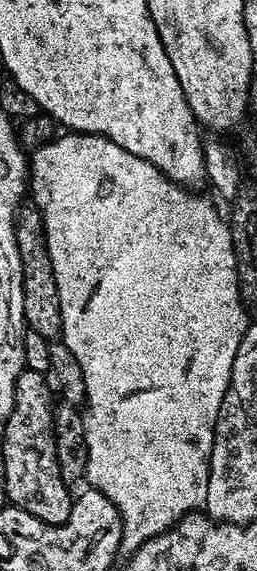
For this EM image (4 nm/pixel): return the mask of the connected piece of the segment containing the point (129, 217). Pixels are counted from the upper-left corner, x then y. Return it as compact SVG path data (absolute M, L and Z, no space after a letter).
M73 131L56 135L54 140L30 153L29 192L32 197L35 195L34 207L42 215L43 235L47 237L49 258L53 262L57 298L61 302L61 341L77 358L84 375L86 401L81 415L87 447L85 480L117 506L123 523L121 549L130 554L149 542L149 538L169 530L181 517L190 516L207 503L215 423L221 402L231 387L233 358L237 358L238 350L235 340L207 340L207 205L212 201L206 195L194 196L191 193L194 191L173 183L157 170L157 166L145 162L145 158L137 158L137 154L129 154L129 150L121 150L117 142L104 136Z

